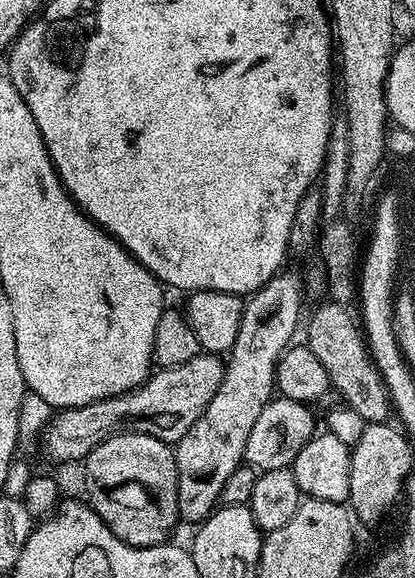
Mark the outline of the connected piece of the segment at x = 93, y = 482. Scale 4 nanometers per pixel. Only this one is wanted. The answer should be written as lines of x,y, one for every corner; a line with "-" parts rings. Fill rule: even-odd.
117,432
98,448
88,453
82,463
86,501
98,517
105,522
128,546
158,546
169,541
168,533
178,526
178,492
176,491
176,455
173,447
154,436

